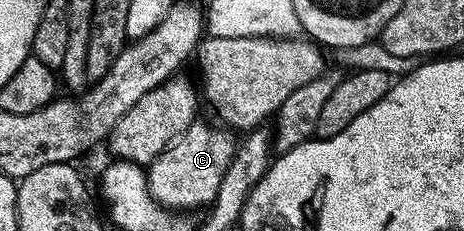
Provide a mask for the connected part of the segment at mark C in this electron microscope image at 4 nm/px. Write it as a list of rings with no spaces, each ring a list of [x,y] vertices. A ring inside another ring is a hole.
[[[198,120],[187,128],[187,132],[180,134],[158,158],[147,167],[148,185],[150,196],[162,206],[168,207],[173,212],[194,212],[202,206],[208,207],[217,199],[219,184],[223,184],[223,176],[237,151],[238,139],[232,129],[224,125],[208,126],[204,120]]]

